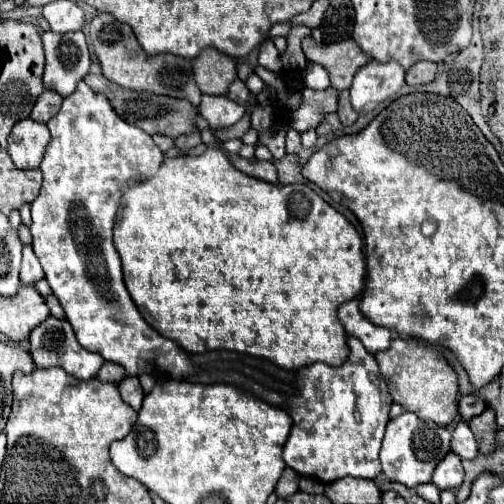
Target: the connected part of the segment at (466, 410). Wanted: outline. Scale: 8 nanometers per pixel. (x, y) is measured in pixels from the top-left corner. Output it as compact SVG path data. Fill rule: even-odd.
M475 394L461 396L461 398L459 398L459 414L461 414L461 418L463 418L465 422L471 420L473 416L481 414L483 408L487 408L487 404L485 404L481 398L477 398Z

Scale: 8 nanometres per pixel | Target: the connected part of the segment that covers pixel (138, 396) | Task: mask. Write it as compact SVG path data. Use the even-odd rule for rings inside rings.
M125 378L123 382L119 382L119 392L121 392L121 398L135 410L141 410L141 404L143 404L143 390L141 390L141 384L139 384L139 378Z

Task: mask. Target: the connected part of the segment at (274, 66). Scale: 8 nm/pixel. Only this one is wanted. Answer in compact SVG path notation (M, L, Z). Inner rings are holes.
M265 40L263 44L261 44L261 54L259 54L259 64L263 66L263 68L267 68L267 70L271 70L271 72L275 72L275 74L279 74L281 72L281 60L279 60L279 52L277 52L277 48L273 46L273 42L271 40Z

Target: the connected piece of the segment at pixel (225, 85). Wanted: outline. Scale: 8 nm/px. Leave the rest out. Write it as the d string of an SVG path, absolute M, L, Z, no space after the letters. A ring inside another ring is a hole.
M207 48L195 58L193 74L203 94L227 94L229 86L237 80L237 62L215 48Z

